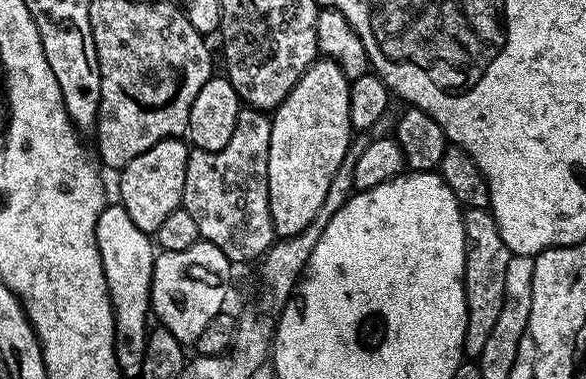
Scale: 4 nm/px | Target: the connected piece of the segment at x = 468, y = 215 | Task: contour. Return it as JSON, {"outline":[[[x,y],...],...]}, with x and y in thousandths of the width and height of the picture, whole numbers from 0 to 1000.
{"outline":[[[824,549],[809,554],[795,551],[794,567],[794,644],[799,652],[794,675],[794,789],[797,792],[797,876],[794,879],[792,942],[800,950],[819,947],[824,918],[831,918],[831,894],[838,873],[845,868],[845,852],[852,844],[852,823],[858,823],[858,792],[865,760],[865,697],[870,686],[870,665],[865,644],[858,644],[855,615],[848,607],[848,586],[840,562]]]}

